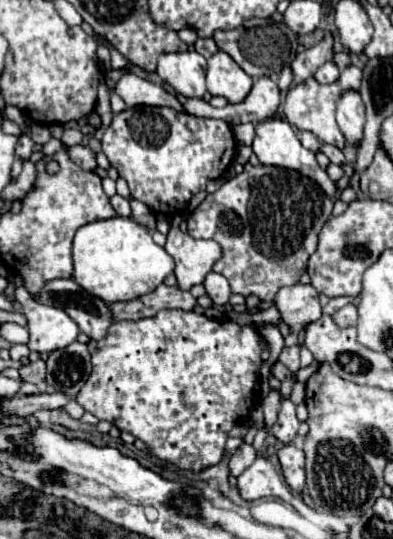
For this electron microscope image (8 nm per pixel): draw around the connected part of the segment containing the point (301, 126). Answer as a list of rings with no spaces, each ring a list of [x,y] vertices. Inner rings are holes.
[[[349,65],[349,71],[341,71],[341,77],[331,85],[321,85],[313,77],[309,77],[305,83],[299,83],[299,85],[289,89],[285,105],[283,105],[283,113],[285,113],[287,121],[291,125],[295,125],[299,131],[311,131],[323,143],[329,143],[329,145],[335,145],[339,149],[345,149],[347,139],[345,139],[345,135],[341,133],[341,129],[339,129],[337,121],[335,121],[335,103],[337,103],[341,91],[345,91],[349,87],[359,89],[359,83],[361,83],[361,69],[357,69],[353,65]]]

